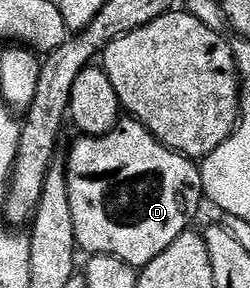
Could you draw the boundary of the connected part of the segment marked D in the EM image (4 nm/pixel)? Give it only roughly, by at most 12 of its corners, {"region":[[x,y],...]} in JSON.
{"region":[[139,120],[66,159],[79,251],[142,270],[183,232],[195,159]]}

